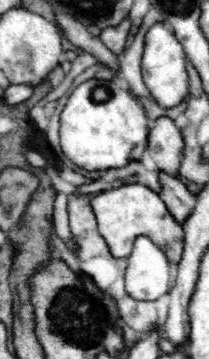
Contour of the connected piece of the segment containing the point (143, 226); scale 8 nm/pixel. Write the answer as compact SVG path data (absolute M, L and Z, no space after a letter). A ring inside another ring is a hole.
M130 184L100 192L98 196L92 198L92 208L98 220L98 230L106 240L114 258L126 258L138 236L148 236L172 264L178 264L178 260L182 258L182 244L184 244L182 226L170 216L160 196L148 186Z

